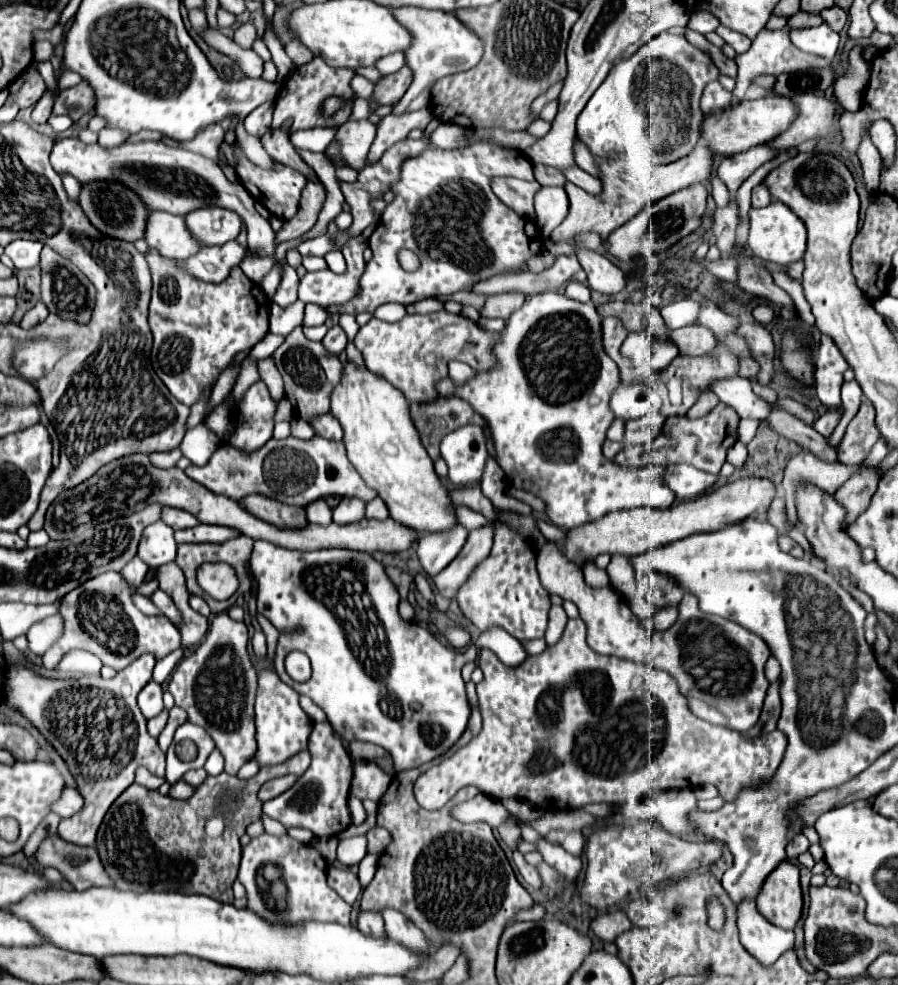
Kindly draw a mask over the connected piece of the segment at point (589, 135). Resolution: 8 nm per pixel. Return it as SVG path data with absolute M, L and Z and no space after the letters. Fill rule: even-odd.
M658 34L644 44L632 58L618 62L600 88L594 92L582 114L578 116L578 140L588 146L592 156L620 156L618 144L626 144L626 122L632 114L646 114L646 134L652 150L664 154L664 162L674 162L702 138L700 96L710 80L718 80L720 70L708 54L688 44L682 36Z

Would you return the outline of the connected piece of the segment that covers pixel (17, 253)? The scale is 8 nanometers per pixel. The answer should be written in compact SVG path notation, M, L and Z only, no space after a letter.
M14 240L4 248L4 254L14 262L18 270L34 268L40 264L40 250L44 244L32 240Z

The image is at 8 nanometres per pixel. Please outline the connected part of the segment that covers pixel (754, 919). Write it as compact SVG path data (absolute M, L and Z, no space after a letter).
M754 900L738 904L738 930L742 946L762 964L772 966L794 946L794 932L770 924L756 908Z

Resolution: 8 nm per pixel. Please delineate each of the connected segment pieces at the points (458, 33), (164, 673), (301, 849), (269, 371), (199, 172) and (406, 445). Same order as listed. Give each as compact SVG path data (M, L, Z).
M396 8L394 16L412 32L412 46L406 50L406 64L416 74L416 80L410 84L408 92L394 106L394 112L412 112L428 106L430 92L436 80L458 74L462 70L474 68L482 60L482 38L474 34L474 30L466 28L456 14L440 12L440 10L422 10L422 8Z
M174 650L174 652L170 652L166 658L158 660L158 662L156 662L156 668L154 668L154 674L152 674L152 680L158 682L158 684L162 684L162 682L170 676L170 672L174 670L174 666L178 664L178 660L180 660L182 656L184 656L184 650Z
M256 836L242 848L238 880L248 894L248 908L272 922L338 922L348 924L352 906L346 904L326 882L326 860L320 852L290 836Z
M266 358L266 360L258 362L258 374L260 374L260 380L268 386L268 392L272 396L272 400L280 402L284 398L284 384L282 384L282 376L276 370L272 358Z
M62 138L54 144L50 154L50 162L56 172L68 172L80 182L88 180L106 180L114 178L132 188L148 208L164 210L170 214L184 216L196 208L204 206L220 206L230 208L240 214L242 222L248 228L248 248L260 258L272 258L276 254L276 232L270 228L270 222L262 218L256 208L252 196L244 190L244 186L230 184L220 170L220 166L200 154L182 150L182 148L166 148L162 142L138 142L138 144L122 144L116 148L102 148L100 144L84 144L78 138Z
M348 362L342 382L332 392L332 414L342 424L348 460L386 502L390 518L422 534L446 532L458 526L450 492L436 476L432 458L422 448L418 432L410 422L408 400L398 388L386 378Z

